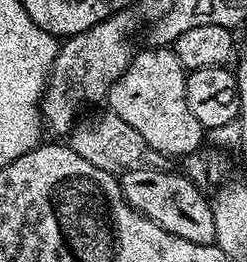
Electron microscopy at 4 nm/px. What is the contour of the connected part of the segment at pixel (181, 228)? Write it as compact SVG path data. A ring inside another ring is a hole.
M163 168L125 171L119 178L119 187L123 199L134 210L141 212L149 220L165 232L173 232L173 236L181 236L181 240L189 240L189 244L202 246L215 245L217 224L213 220L211 198L200 187L196 186L186 173L166 174Z

